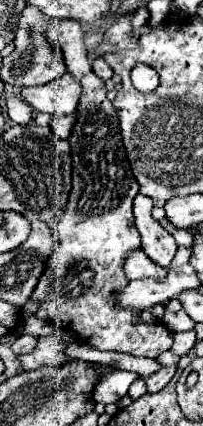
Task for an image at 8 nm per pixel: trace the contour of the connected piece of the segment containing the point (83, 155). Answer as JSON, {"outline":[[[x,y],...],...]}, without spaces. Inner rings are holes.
{"outline":[[[51,19],[47,37],[61,49],[67,71],[83,85],[83,95],[77,107],[77,125],[69,139],[73,147],[73,189],[65,213],[51,221],[57,245],[29,299],[39,303],[35,313],[39,319],[77,333],[99,351],[123,351],[135,357],[161,355],[173,345],[173,335],[167,327],[161,323],[145,325],[137,321],[135,311],[113,309],[113,293],[129,283],[123,263],[131,251],[141,247],[141,237],[131,211],[139,183],[133,177],[121,143],[117,115],[105,97],[105,81],[91,71],[79,21]]]}

